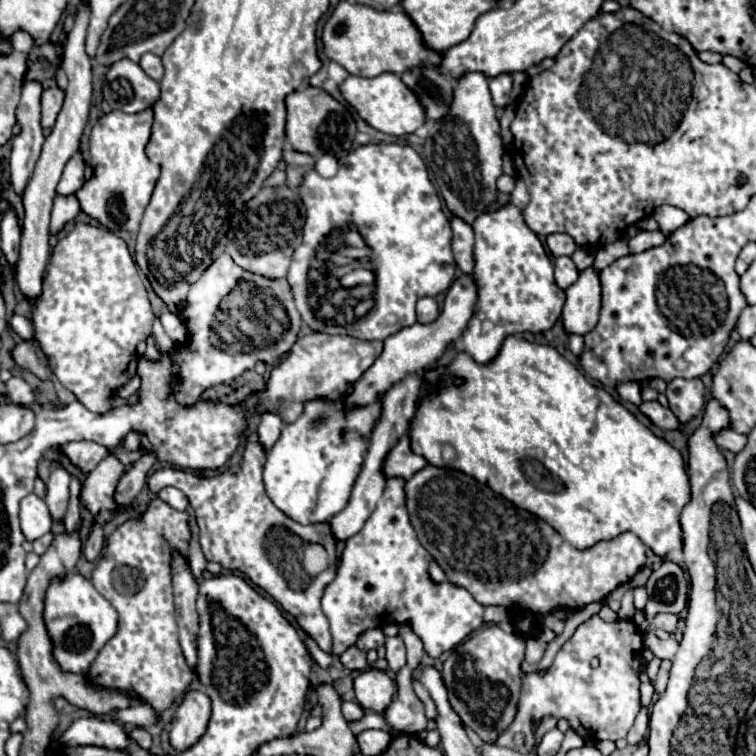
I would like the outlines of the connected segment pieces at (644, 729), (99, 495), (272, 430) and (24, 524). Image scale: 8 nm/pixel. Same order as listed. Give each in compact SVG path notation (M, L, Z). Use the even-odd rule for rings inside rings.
M641 708L641 712L637 714L637 720L633 724L633 728L627 734L627 742L629 744L639 744L641 740L645 740L649 734L649 710Z
M109 454L105 460L101 460L99 466L91 470L91 474L83 482L83 492L81 492L83 506L91 512L135 510L133 504L119 506L115 502L115 491L119 480L117 475L124 472L125 466L115 456Z
M263 412L259 416L259 440L263 442L265 448L271 448L273 442L279 438L279 432L281 432L281 426L283 426L283 420L277 412Z
M27 494L21 500L21 530L29 542L41 538L45 532L51 530L53 518L49 514L49 508L43 498L37 494Z

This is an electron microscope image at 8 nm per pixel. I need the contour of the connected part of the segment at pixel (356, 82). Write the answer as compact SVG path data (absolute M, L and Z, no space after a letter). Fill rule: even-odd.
M385 72L379 74L377 78L359 78L359 76L349 76L343 84L341 84L341 92L345 96L345 100L357 108L359 116L373 126L375 130L381 130L385 134L391 136L403 136L403 134L411 134L417 128L421 128L427 122L425 116L425 108L419 102L417 94L403 84L403 80L393 74L393 72Z

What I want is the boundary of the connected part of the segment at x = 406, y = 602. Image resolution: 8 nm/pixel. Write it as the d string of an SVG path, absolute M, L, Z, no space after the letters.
M389 478L387 480L387 486L385 486L385 492L381 496L381 500L377 502L377 508L373 510L373 514L369 516L369 520L365 522L365 526L361 528L361 532L357 532L355 536L351 536L345 544L345 550L341 554L341 562L339 562L339 568L337 568L337 576L333 582L327 584L323 596L321 596L321 610L323 614L327 616L329 620L329 626L331 626L331 636L333 636L333 654L343 654L349 646L353 646L357 642L357 638L369 630L369 628L383 628L385 624L405 624L409 622L409 626L415 630L415 634L423 640L423 646L425 646L425 652L431 656L431 658L439 658L443 652L451 650L453 646L461 644L471 632L475 632L477 628L483 626L483 606L479 602L475 602L475 598L471 598L471 594L467 594L467 590L459 588L459 586L451 586L449 582L443 582L443 584L435 584L429 574L427 574L427 568L429 568L429 562L431 562L431 556L427 554L427 550L423 550L423 546L419 544L419 540L415 538L415 530L411 530L411 524L409 524L409 518L407 518L407 508L403 506L403 478Z

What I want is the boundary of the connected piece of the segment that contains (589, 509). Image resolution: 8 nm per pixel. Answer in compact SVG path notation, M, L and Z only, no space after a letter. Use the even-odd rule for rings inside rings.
M511 336L511 338L505 338L501 352L495 358L495 362L491 362L491 366L479 366L467 354L457 354L457 358L447 368L447 380L451 378L463 378L465 382L463 386L453 386L451 382L447 382L447 386L439 394L425 396L421 408L415 412L415 418L411 420L411 438L413 438L411 448L423 458L427 458L429 464L447 466L447 462L443 460L443 446L445 444L453 446L457 456L449 462L451 468L471 474L475 480L487 484L491 490L495 490L497 494L501 494L515 506L543 518L563 540L567 540L579 550L593 548L601 540L613 540L623 532L633 532L659 558L667 558L667 554L673 550L683 550L683 530L679 524L679 514L683 506L691 500L691 486L689 486L689 476L687 476L683 456L669 442L665 442L663 438L657 438L645 424L641 424L635 418L635 414L631 414L611 394L587 382L587 378L569 360L565 360L553 346L539 346L539 344L531 344L527 340Z

